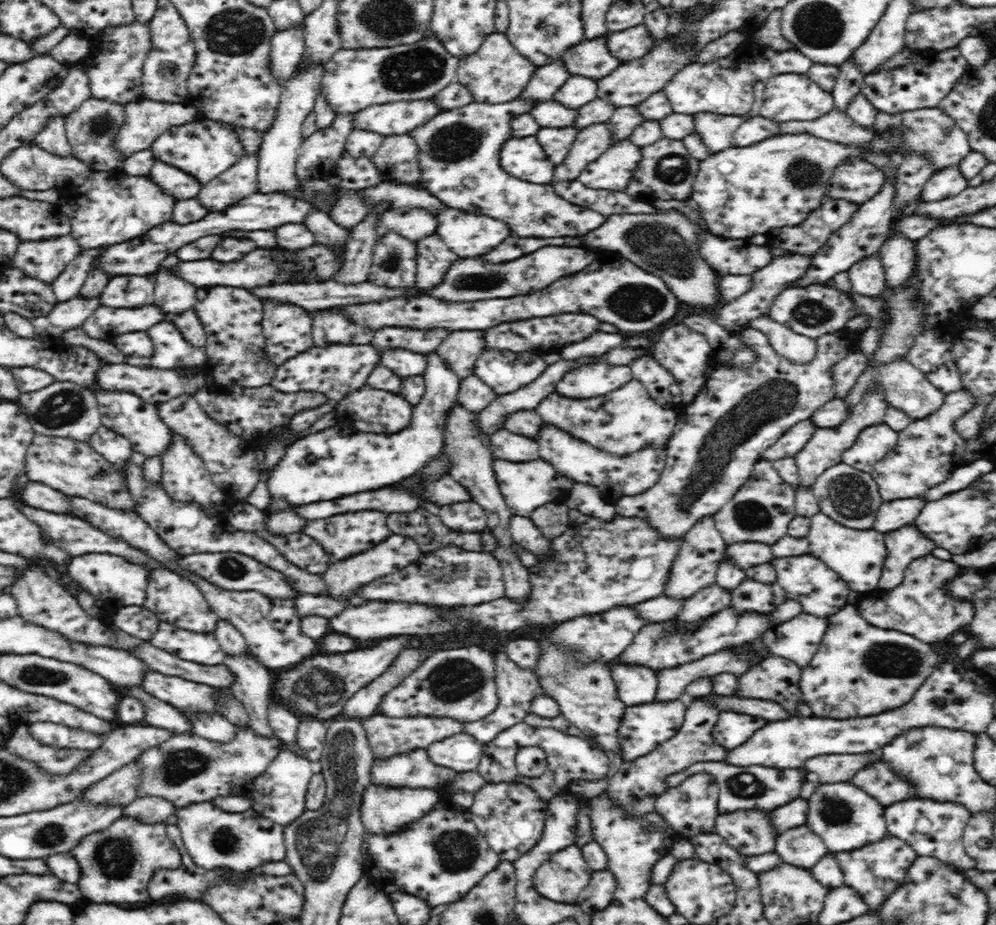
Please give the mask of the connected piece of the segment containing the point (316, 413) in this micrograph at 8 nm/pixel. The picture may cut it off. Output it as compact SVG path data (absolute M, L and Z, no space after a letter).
M326 344L326 346L312 346L306 352L277 365L275 376L270 380L270 386L275 390L284 394L318 392L326 396L326 402L322 405L294 414L287 428L295 433L310 428L324 414L335 410L335 406L342 398L367 385L368 376L379 363L380 354L371 344Z

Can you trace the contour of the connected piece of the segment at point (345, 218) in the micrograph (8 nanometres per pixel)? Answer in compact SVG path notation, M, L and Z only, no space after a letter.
M343 190L329 215L336 224L349 230L362 222L370 211L370 206L367 206L367 202L359 192Z

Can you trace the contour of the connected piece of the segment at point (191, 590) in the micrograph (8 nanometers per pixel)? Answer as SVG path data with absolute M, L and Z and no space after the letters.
M166 568L152 569L148 575L148 587L145 604L160 622L172 623L182 630L194 633L215 633L219 617L210 609L198 587L189 578L170 572Z

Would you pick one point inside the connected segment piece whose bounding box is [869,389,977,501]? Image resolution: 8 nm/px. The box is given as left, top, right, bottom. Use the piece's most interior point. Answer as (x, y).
(912, 466)

